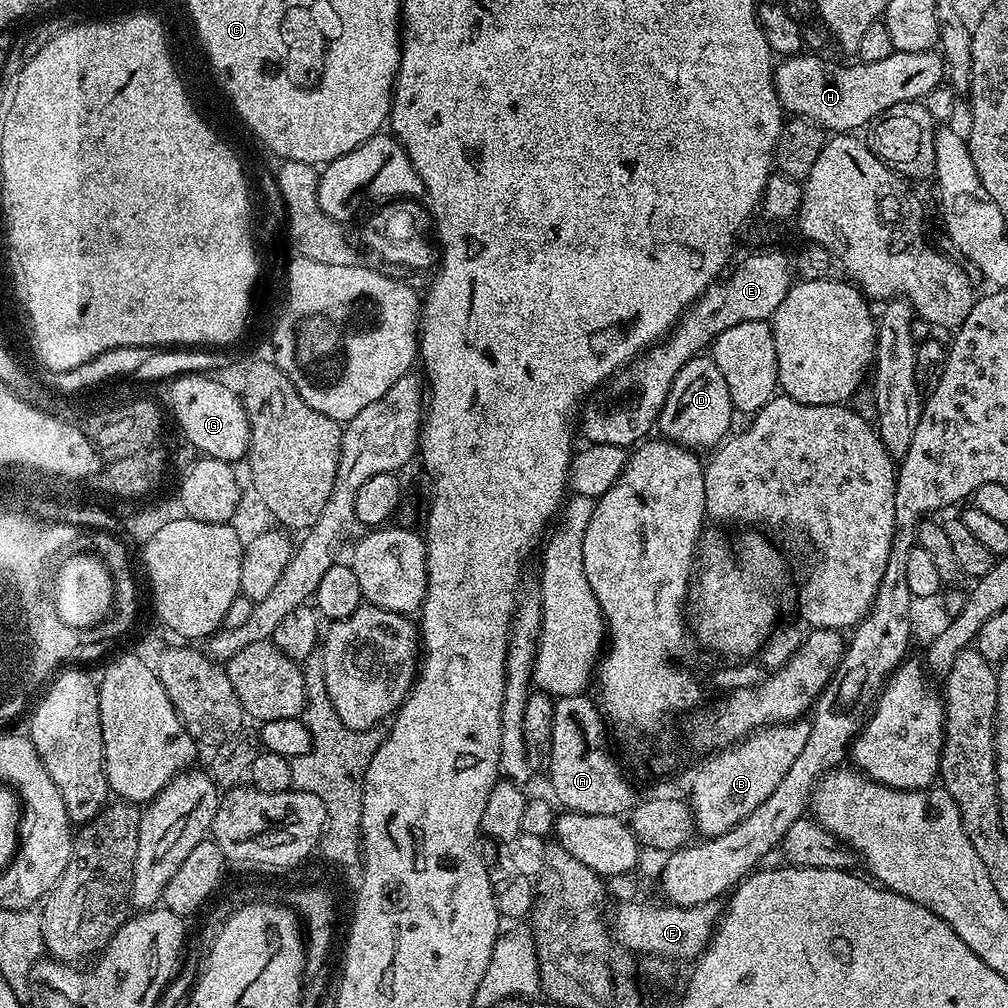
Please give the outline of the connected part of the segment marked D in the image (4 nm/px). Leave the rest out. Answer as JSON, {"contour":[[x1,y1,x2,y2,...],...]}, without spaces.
{"contour":[[701,354,690,358,690,362,678,370,660,411,658,432,661,437,693,449,712,450,729,435,732,416,734,409,730,390,726,390,726,378,722,378,722,370,718,370,711,355]]}

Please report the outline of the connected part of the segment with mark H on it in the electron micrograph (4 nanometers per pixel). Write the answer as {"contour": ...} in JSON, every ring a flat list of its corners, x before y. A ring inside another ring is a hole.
{"contour":[[894,50,890,58,882,58,882,62,870,62,869,64,853,62,849,68,844,64,835,64,832,60,823,60,820,57,823,55,820,54,804,55,785,56,775,65,772,77,776,83,776,93,780,99,781,109,793,117,810,120,832,134,855,133,858,130,855,128,860,128,863,124,864,127,871,125,876,117,890,110,890,106,898,106,902,102,911,100,923,101,924,96,930,94,930,90,934,90,946,80,945,59,936,50,926,52]]}

